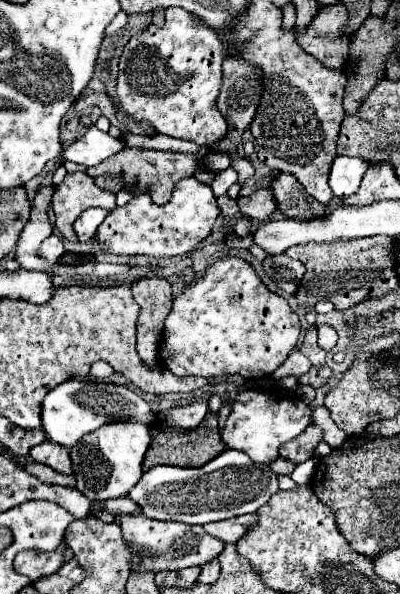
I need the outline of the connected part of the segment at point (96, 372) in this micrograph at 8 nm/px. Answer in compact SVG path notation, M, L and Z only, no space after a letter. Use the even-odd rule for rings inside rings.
M97 361L97 363L93 363L91 365L91 377L93 379L107 379L107 377L111 377L113 375L113 367L109 365L109 363L105 363L105 361Z

